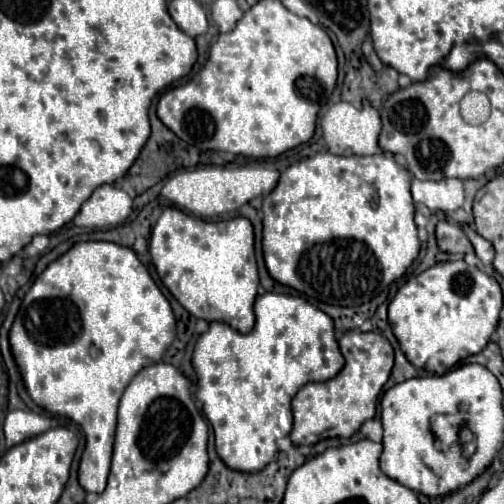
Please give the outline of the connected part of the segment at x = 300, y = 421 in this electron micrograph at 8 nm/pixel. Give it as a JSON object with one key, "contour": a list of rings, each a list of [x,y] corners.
{"contour":[[[350,330],[338,344],[346,360],[340,374],[324,384],[306,384],[292,400],[294,428],[290,440],[294,446],[312,446],[322,438],[350,438],[376,414],[376,398],[394,366],[394,350],[390,342],[376,332]]]}

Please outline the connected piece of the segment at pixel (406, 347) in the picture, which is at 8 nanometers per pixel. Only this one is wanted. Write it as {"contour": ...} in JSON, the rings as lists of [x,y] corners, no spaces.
{"contour":[[[464,260],[456,262],[440,262],[432,268],[424,270],[422,274],[410,278],[388,306],[388,322],[396,340],[400,342],[402,352],[406,358],[420,370],[432,374],[444,374],[460,360],[478,354],[490,340],[492,332],[498,326],[498,314],[502,310],[502,292],[494,278],[478,270],[476,266],[468,266]]]}

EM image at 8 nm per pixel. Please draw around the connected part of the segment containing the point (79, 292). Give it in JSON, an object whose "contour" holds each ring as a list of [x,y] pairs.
{"contour":[[[80,242],[46,266],[26,292],[10,328],[9,342],[30,398],[44,410],[80,424],[86,434],[78,482],[86,492],[104,492],[110,472],[116,410],[128,382],[146,366],[158,364],[176,336],[176,320],[136,252],[114,242]]]}

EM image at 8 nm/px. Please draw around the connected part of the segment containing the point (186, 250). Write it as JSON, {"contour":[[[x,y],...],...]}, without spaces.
{"contour":[[[166,208],[150,234],[150,254],[158,278],[170,294],[196,318],[206,322],[224,322],[240,334],[248,334],[254,326],[254,300],[258,294],[258,270],[254,256],[254,228],[246,218],[206,222],[178,208]]]}

